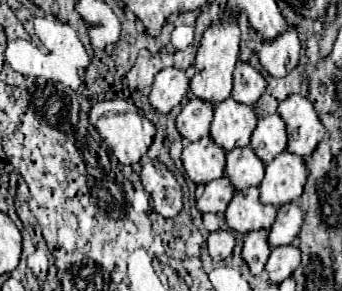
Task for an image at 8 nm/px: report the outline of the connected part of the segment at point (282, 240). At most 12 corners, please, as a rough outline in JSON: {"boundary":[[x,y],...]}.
{"boundary":[[297,203],[277,209],[269,229],[269,247],[295,241],[303,223],[303,209]]}

